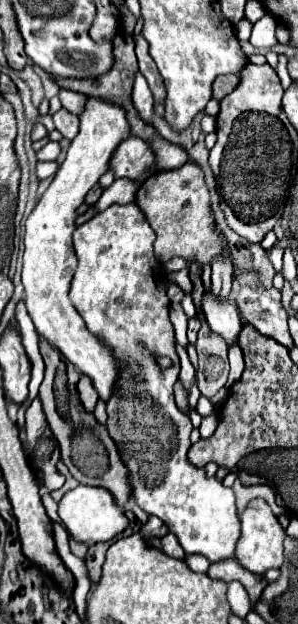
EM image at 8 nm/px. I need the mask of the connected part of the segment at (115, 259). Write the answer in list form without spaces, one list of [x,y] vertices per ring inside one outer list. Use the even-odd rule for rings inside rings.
[[[113,204],[109,206],[107,210],[99,212],[93,220],[89,220],[87,224],[83,226],[77,226],[75,234],[73,234],[73,246],[75,246],[75,252],[77,252],[77,270],[75,270],[75,276],[73,276],[73,282],[71,282],[71,292],[69,292],[69,298],[73,302],[73,306],[77,308],[77,312],[81,314],[81,318],[85,320],[87,328],[91,334],[95,334],[113,354],[115,362],[117,362],[117,370],[119,370],[119,378],[113,386],[113,392],[111,392],[111,398],[107,400],[107,430],[109,430],[109,436],[115,440],[117,448],[119,448],[119,454],[123,458],[123,464],[125,468],[129,470],[129,484],[131,484],[131,496],[133,500],[147,512],[147,514],[153,514],[157,518],[161,518],[169,532],[173,532],[179,540],[179,544],[183,546],[183,550],[187,554],[203,554],[207,556],[211,562],[219,562],[223,558],[231,558],[235,554],[235,544],[239,540],[239,516],[237,516],[237,508],[235,508],[235,496],[233,496],[233,490],[231,488],[225,488],[217,478],[209,480],[205,476],[205,470],[203,468],[197,468],[189,462],[187,458],[187,452],[191,448],[191,430],[193,430],[193,424],[189,420],[187,414],[183,414],[177,406],[175,406],[175,400],[173,400],[173,384],[177,382],[179,378],[179,356],[175,352],[175,330],[173,330],[173,324],[169,320],[169,298],[167,298],[167,274],[165,274],[165,268],[161,266],[161,262],[155,258],[153,254],[153,242],[155,242],[155,232],[151,230],[147,218],[143,218],[143,212],[139,210],[137,204],[125,204],[125,206],[119,206],[119,204]],[[159,356],[167,356],[171,358],[171,366],[169,368],[159,368],[157,364],[157,358]]]

